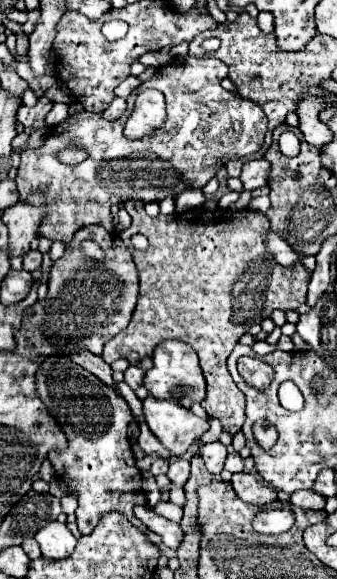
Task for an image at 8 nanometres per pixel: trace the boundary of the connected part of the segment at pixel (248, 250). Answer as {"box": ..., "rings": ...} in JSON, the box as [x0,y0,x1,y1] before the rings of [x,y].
{"box":[102,201,308,433],"rings":[[[130,201],[126,203],[126,211],[132,215],[132,225],[120,239],[130,245],[130,237],[140,233],[148,239],[146,251],[136,251],[130,247],[134,263],[140,273],[140,295],[136,311],[128,323],[128,327],[110,339],[104,345],[102,359],[106,363],[114,363],[116,359],[128,359],[130,365],[136,365],[144,371],[152,367],[154,349],[166,339],[178,339],[194,347],[200,357],[200,367],[204,371],[208,389],[202,401],[204,411],[222,423],[222,429],[228,433],[238,433],[244,425],[244,395],[232,381],[226,359],[232,353],[234,345],[254,323],[262,323],[274,309],[298,309],[306,301],[308,279],[306,271],[290,271],[276,263],[276,259],[266,251],[266,233],[270,231],[270,221],[264,213],[256,213],[250,209],[230,211],[230,209],[194,209],[186,211],[184,219],[180,215],[158,215],[150,217],[144,211],[144,203]]]}

